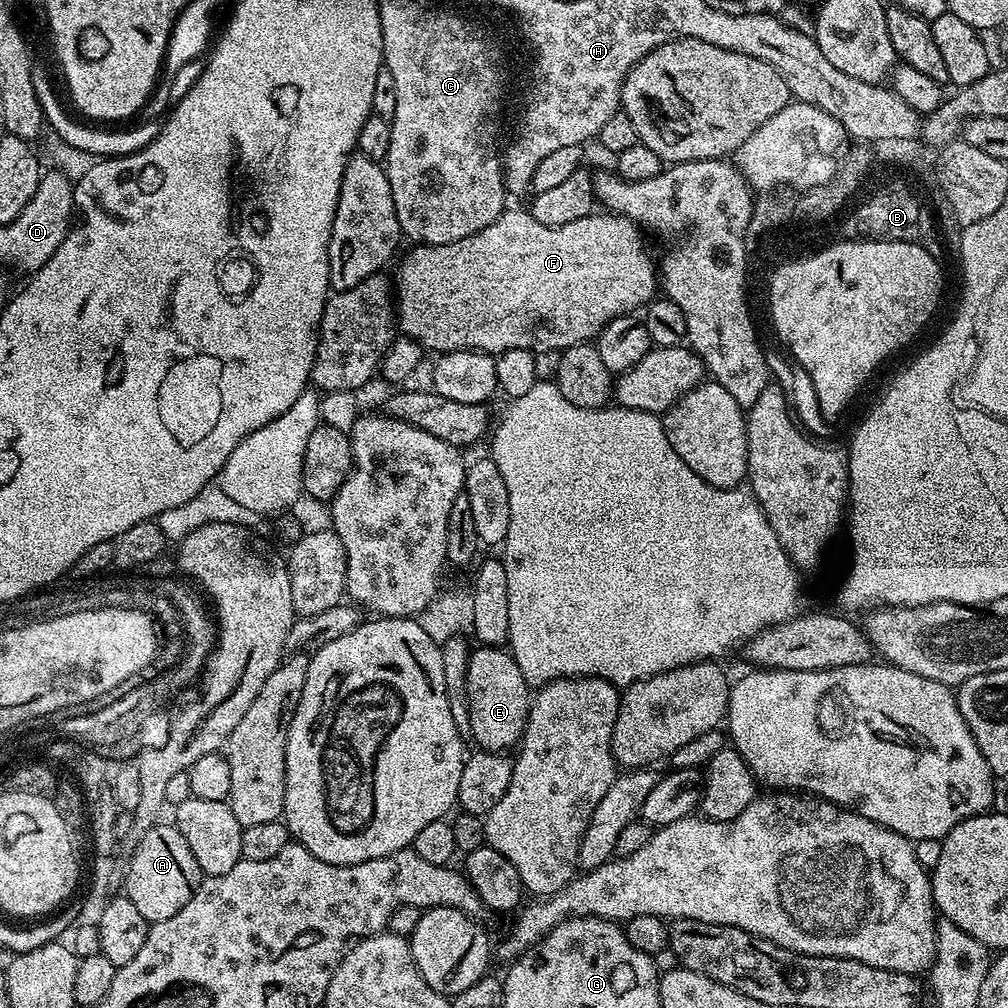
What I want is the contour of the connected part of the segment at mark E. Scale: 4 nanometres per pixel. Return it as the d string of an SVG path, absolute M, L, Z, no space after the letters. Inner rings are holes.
M480 646L477 649L468 658L466 723L483 751L503 753L521 743L524 727L528 724L530 686L522 670L518 670L518 662L511 651L500 646Z

